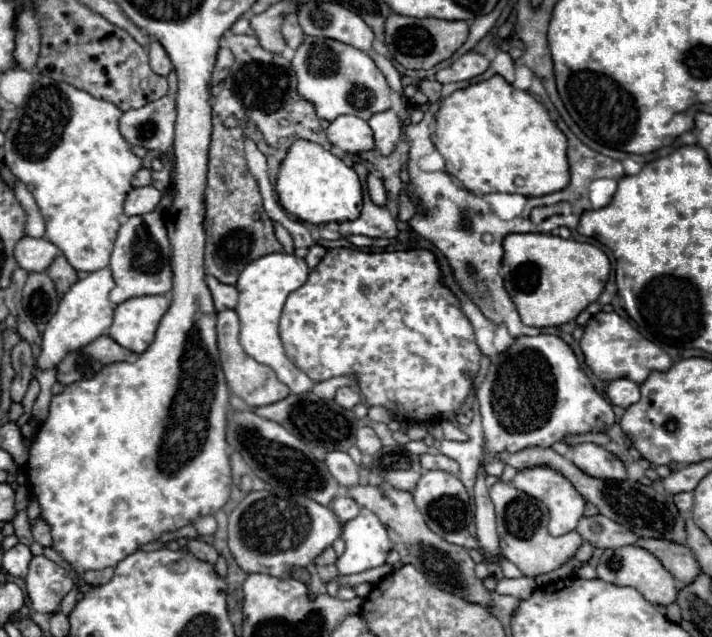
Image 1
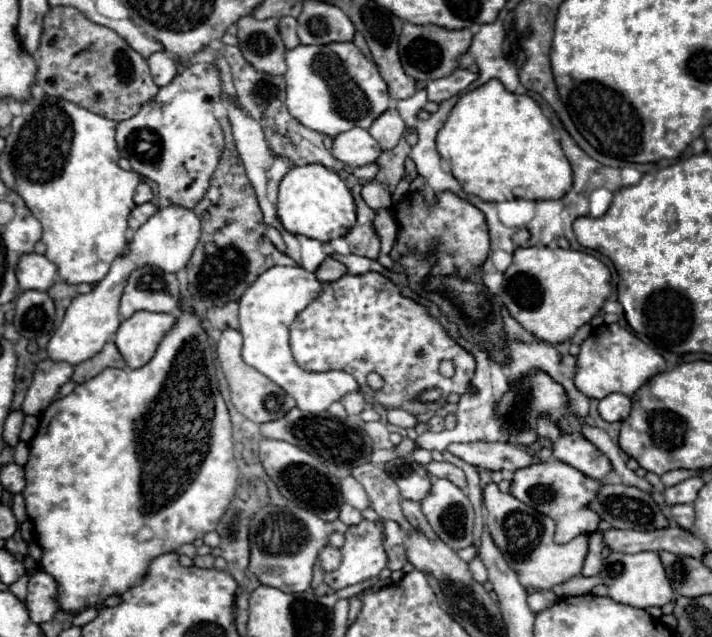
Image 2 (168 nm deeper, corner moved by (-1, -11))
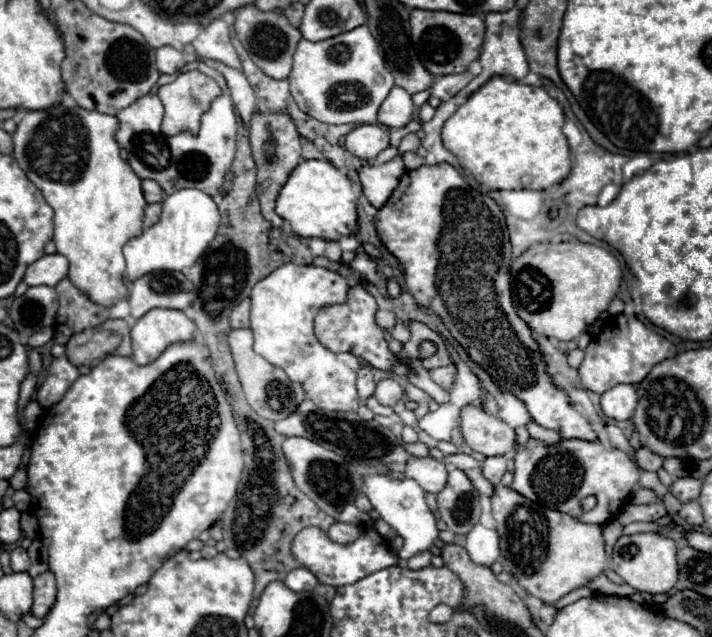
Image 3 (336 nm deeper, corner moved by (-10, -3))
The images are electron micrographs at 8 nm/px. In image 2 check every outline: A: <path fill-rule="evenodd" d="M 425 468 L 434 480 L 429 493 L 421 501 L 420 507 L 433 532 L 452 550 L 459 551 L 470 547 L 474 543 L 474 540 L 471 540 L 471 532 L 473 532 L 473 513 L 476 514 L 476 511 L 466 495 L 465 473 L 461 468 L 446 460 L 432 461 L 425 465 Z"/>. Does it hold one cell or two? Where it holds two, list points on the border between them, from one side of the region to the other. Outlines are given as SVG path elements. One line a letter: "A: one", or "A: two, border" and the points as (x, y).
A: two, border (434, 479), (449, 479), (464, 490)

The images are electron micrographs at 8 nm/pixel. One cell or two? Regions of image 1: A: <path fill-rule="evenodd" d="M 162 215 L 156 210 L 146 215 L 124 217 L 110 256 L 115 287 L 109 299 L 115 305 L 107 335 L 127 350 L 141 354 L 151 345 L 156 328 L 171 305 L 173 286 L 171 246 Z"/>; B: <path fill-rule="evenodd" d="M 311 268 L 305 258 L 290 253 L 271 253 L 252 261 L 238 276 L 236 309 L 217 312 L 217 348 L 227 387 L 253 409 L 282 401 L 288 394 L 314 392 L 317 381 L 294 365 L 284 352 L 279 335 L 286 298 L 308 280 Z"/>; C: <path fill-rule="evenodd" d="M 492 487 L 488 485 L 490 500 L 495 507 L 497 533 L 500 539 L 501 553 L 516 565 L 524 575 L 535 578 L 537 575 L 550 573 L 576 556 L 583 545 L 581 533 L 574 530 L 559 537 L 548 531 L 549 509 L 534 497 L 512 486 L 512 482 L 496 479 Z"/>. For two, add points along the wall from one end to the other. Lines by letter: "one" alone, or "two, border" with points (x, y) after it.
A: two, border (169, 295), (131, 296), (115, 305)
B: two, border (235, 310), (240, 325), (239, 342), (241, 347), (256, 360), (266, 364), (291, 392)
C: one

